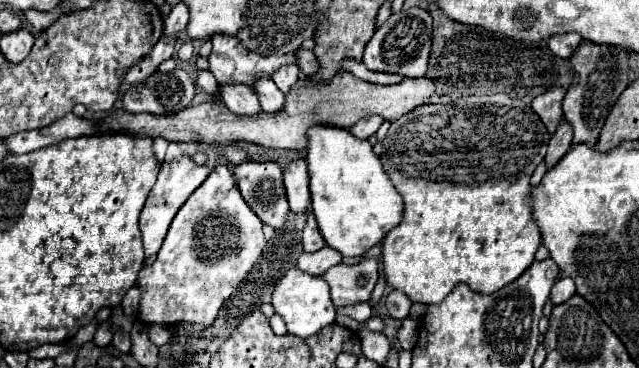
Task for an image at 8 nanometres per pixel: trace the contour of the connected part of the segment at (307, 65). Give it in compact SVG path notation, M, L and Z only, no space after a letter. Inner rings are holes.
M299 49L299 51L295 53L295 57L297 57L297 67L299 67L305 75L313 75L313 73L319 71L319 63L317 63L313 51Z

